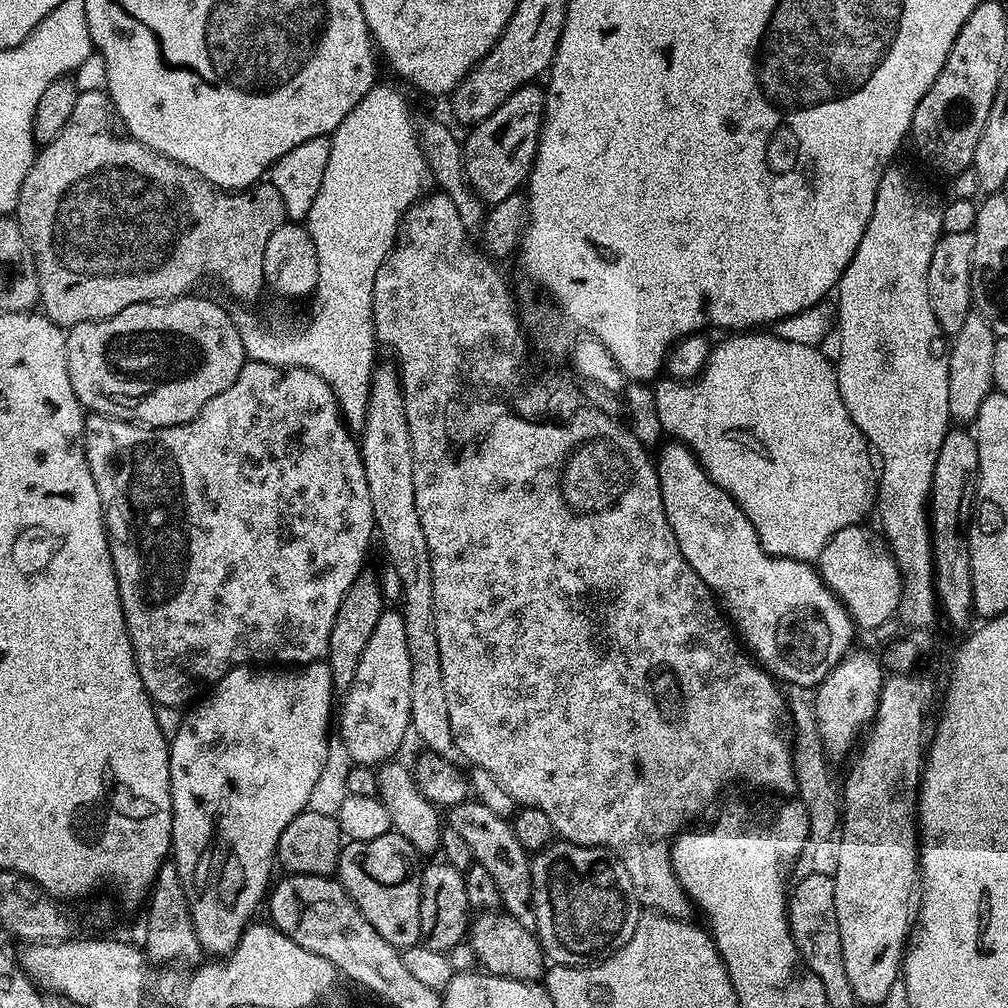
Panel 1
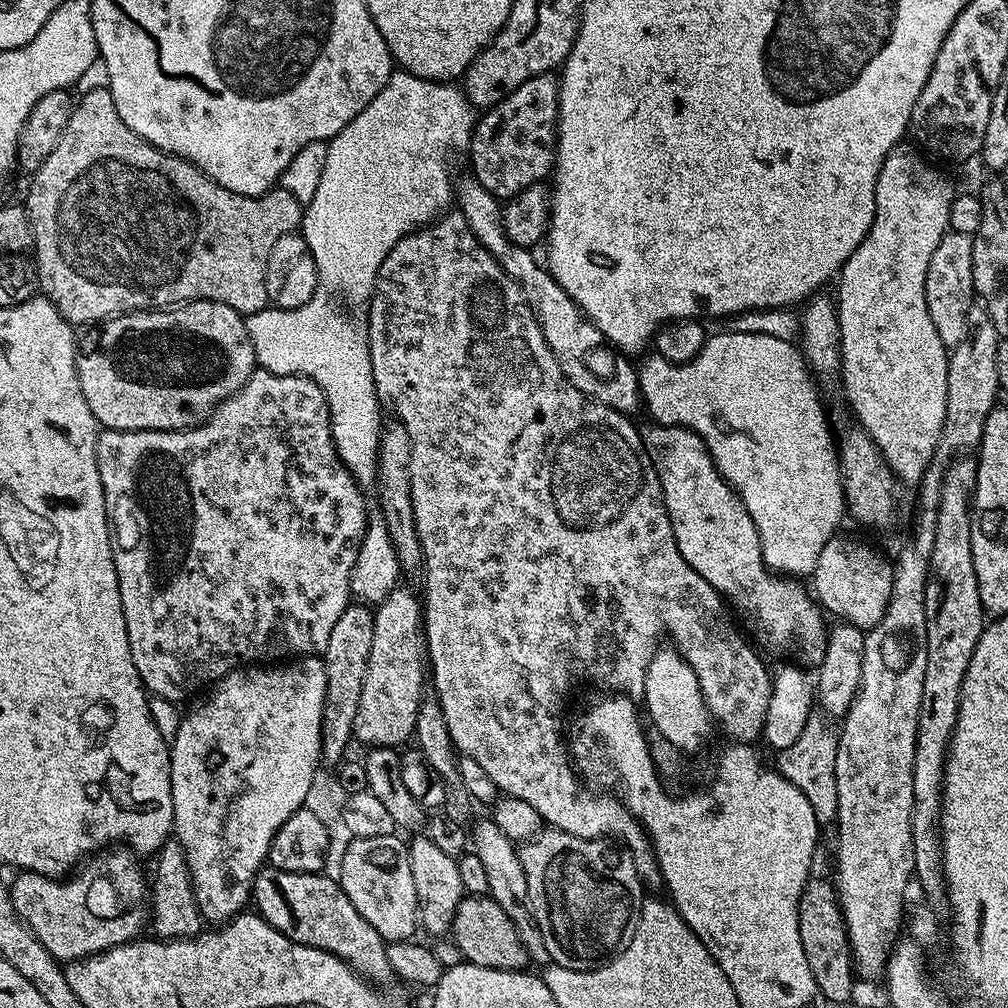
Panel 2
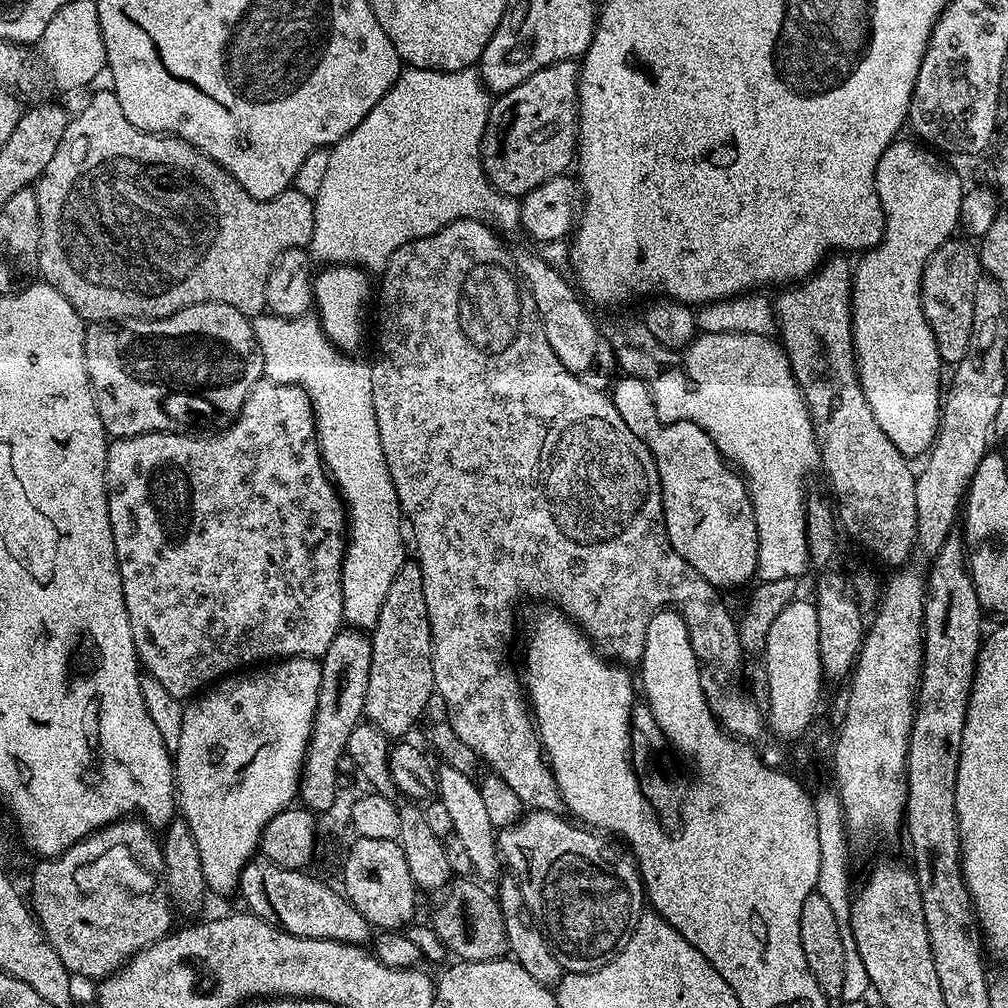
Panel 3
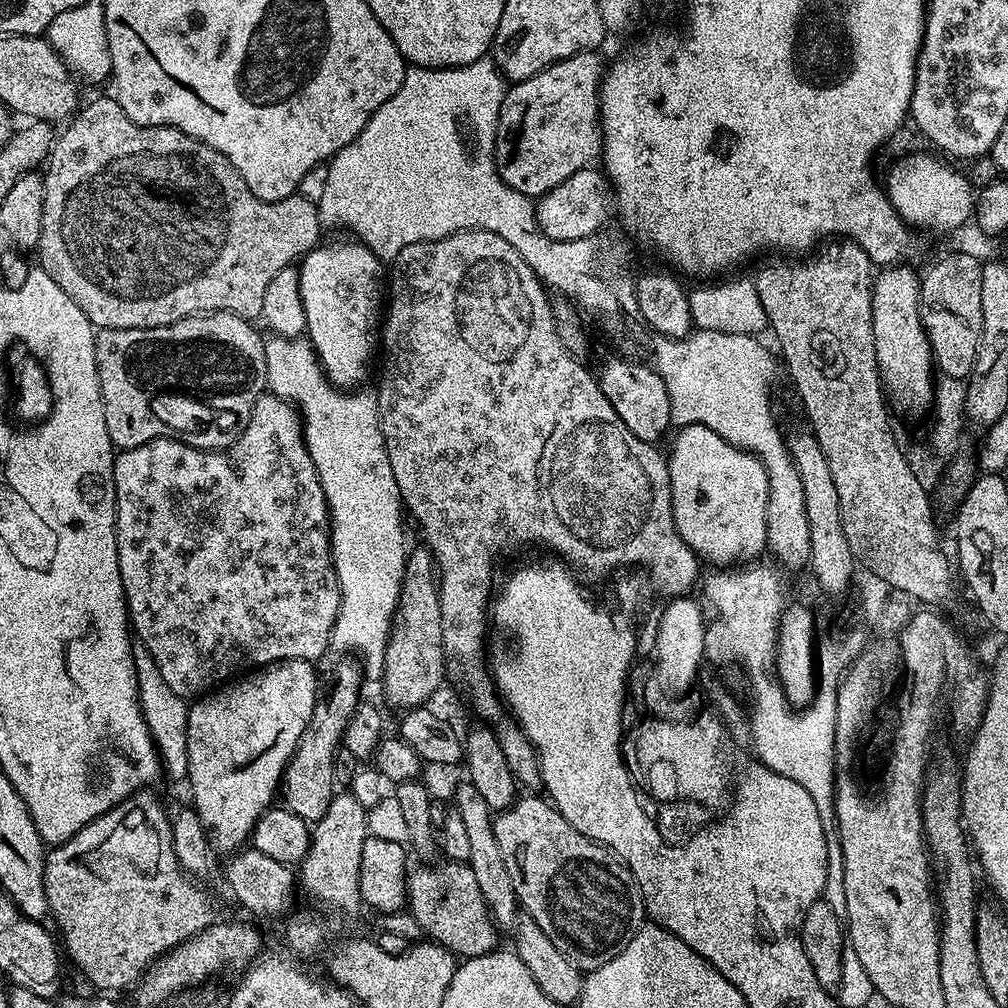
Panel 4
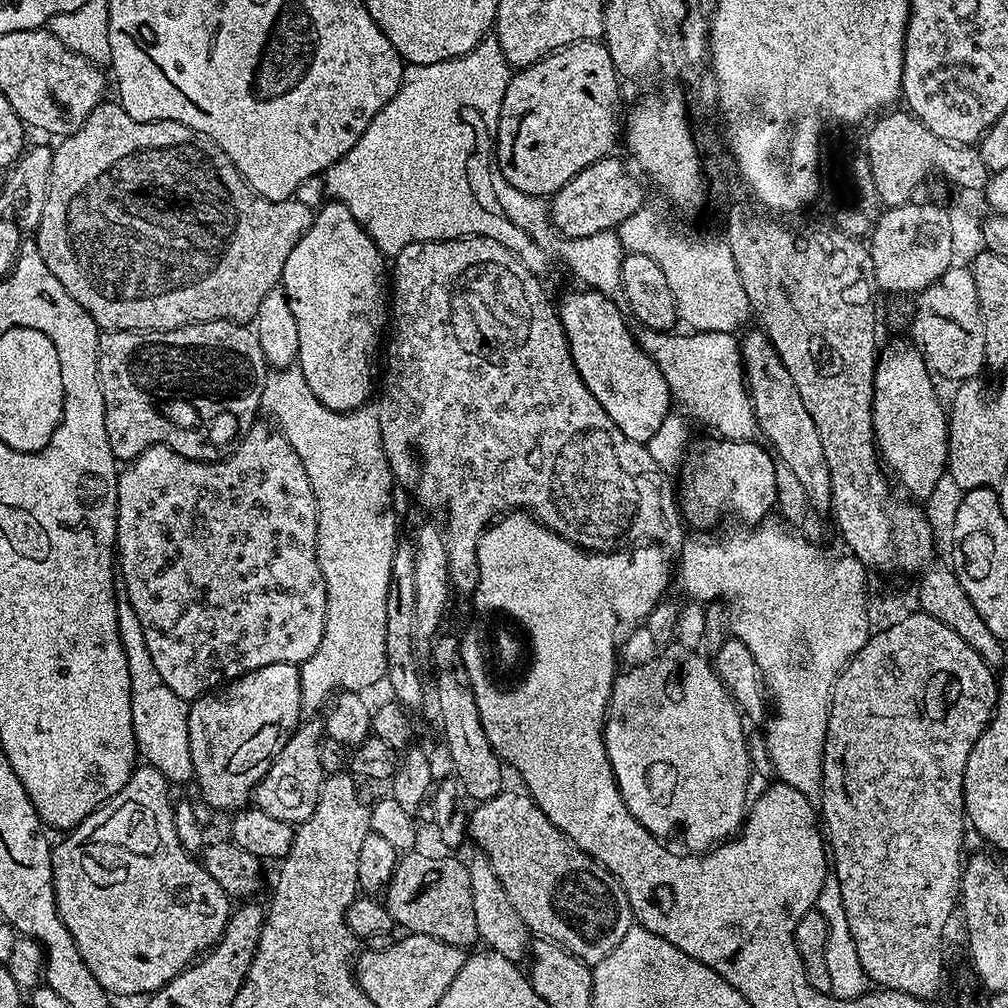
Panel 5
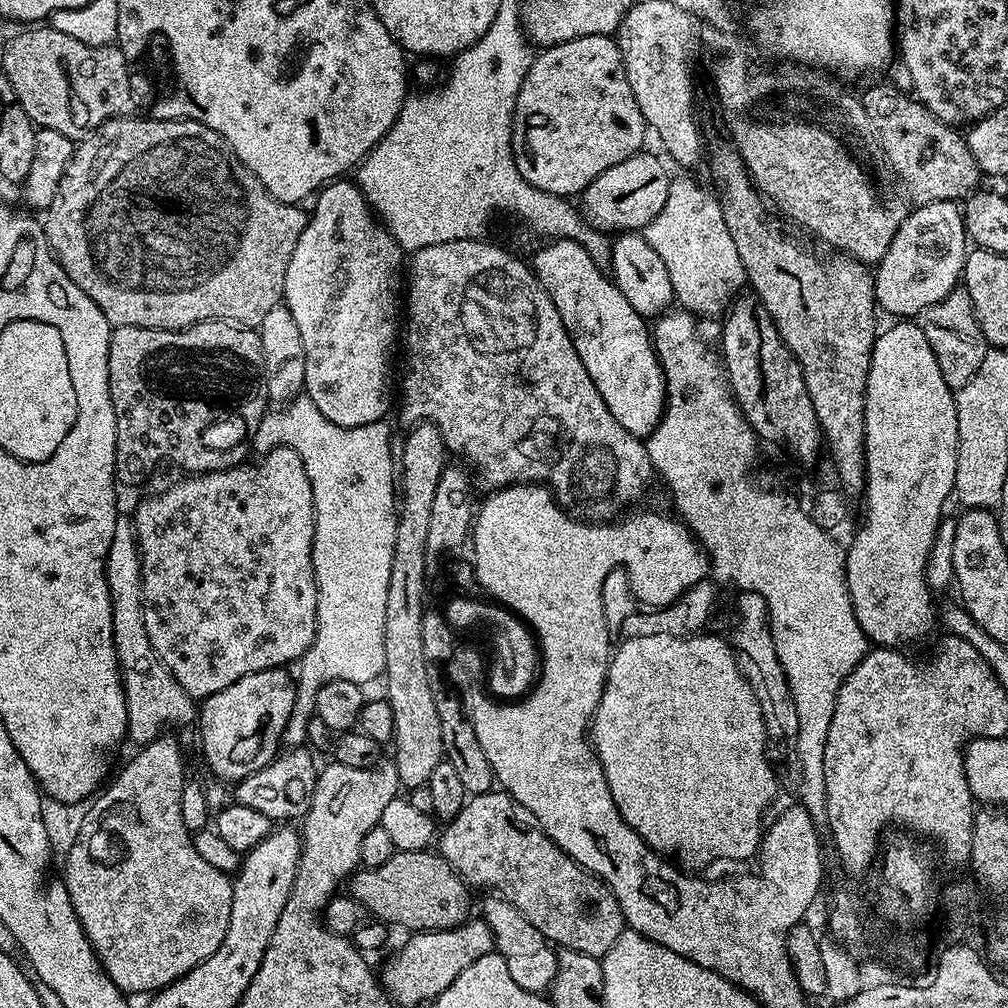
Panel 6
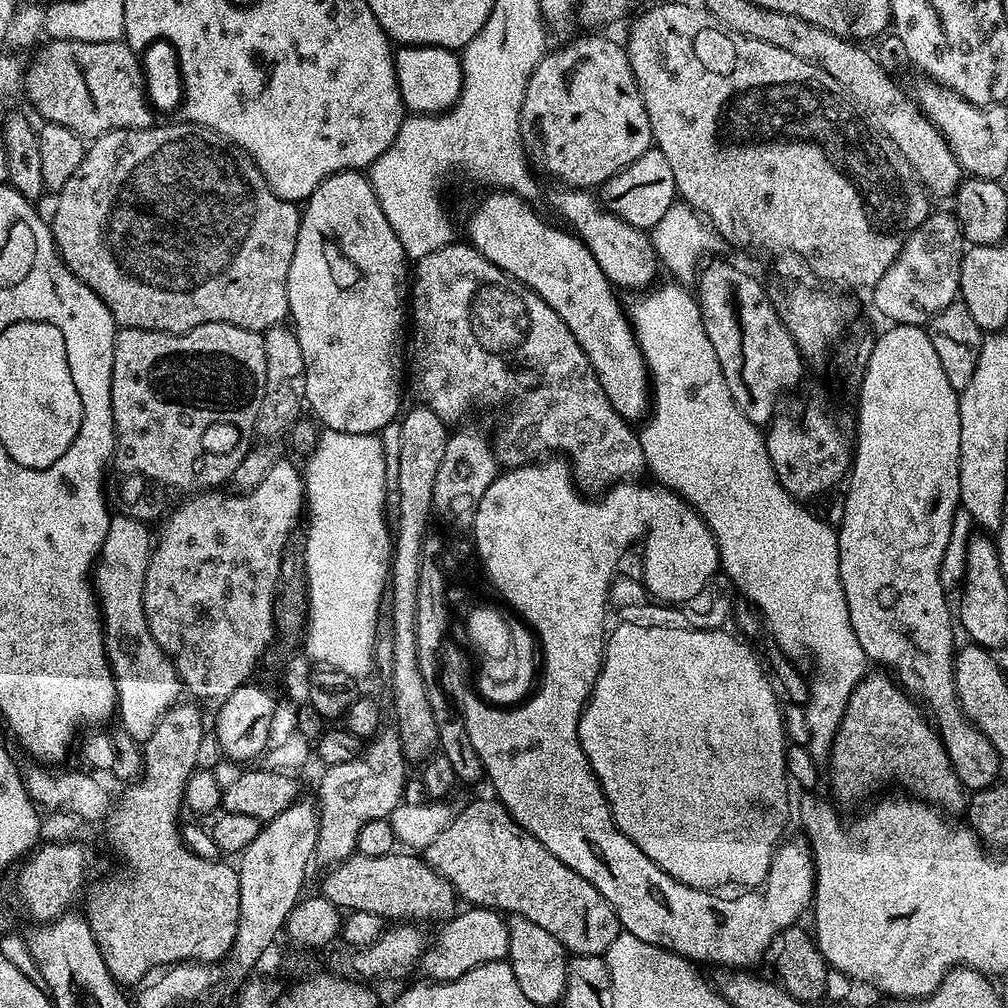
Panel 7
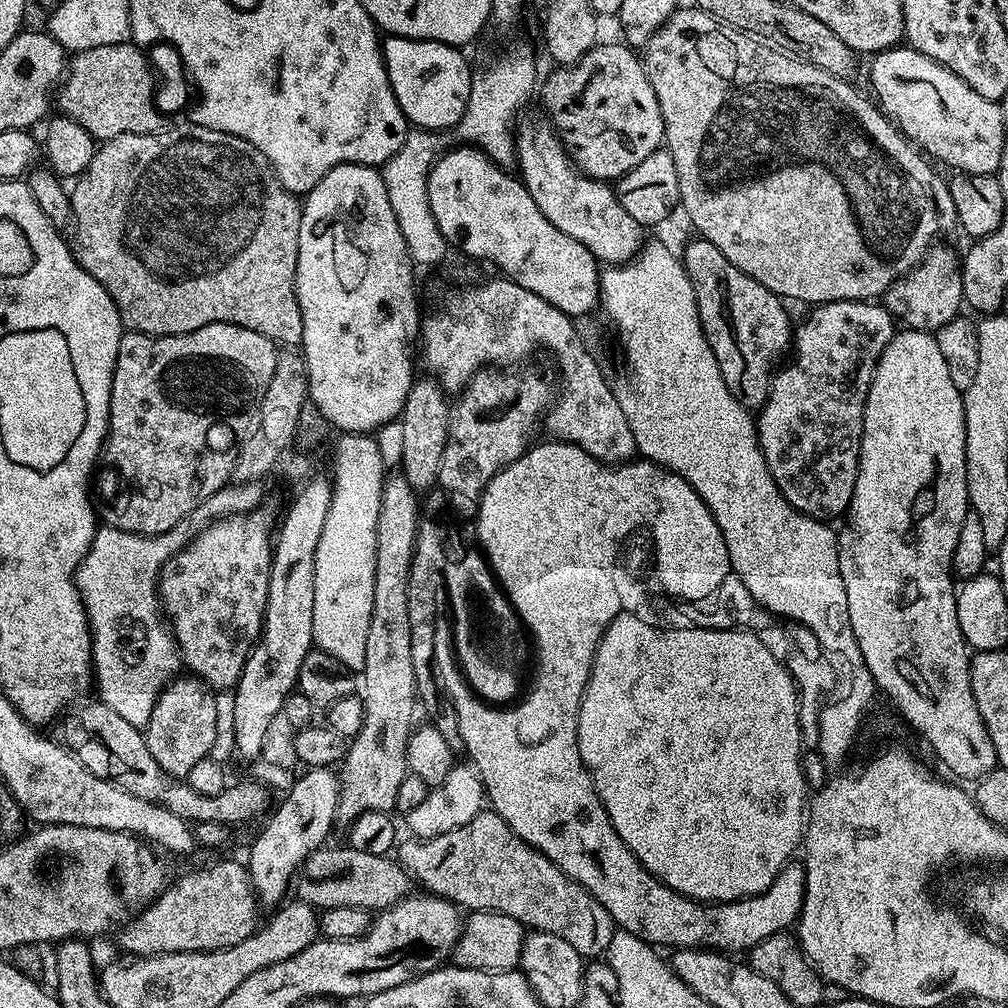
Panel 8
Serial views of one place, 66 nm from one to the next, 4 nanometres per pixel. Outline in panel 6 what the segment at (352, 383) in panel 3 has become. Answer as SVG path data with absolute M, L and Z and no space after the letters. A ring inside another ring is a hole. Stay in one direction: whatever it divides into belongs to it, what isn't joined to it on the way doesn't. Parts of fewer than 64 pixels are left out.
M301 394L291 401L287 406L280 406L277 412L269 411L261 420L254 444L260 447L259 451L265 453L271 448L284 445L295 450L302 458L302 466L306 466L306 474L310 478L310 486L314 494L314 510L316 511L316 533L312 543L312 561L316 571L316 585L320 601L318 602L318 618L316 619L316 633L314 642L305 650L304 655L298 661L300 676L298 672L298 695L294 702L292 716L288 719L288 725L284 731L283 743L288 746L300 746L305 743L306 729L313 716L316 715L316 695L318 690L326 682L341 680L342 682L354 682L361 686L368 686L371 680L379 681L384 675L384 623L386 622L386 590L390 590L390 562L394 558L394 538L396 537L396 518L398 515L398 480L394 475L394 444L388 437L387 423L384 420L375 420L373 424L347 428L330 422L314 406L314 402L306 394Z

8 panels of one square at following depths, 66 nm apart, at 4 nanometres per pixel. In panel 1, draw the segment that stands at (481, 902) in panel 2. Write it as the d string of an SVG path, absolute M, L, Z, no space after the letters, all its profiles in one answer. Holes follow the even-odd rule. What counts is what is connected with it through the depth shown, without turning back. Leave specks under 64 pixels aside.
M484 910L471 921L470 943L476 955L479 967L489 976L501 976L511 980L536 982L546 971L544 947L530 928L524 928L522 922L503 910Z

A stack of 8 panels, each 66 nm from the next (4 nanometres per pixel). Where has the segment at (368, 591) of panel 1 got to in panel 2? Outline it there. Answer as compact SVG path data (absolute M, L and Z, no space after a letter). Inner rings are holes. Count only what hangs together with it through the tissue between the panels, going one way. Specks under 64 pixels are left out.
M352 602L346 610L342 610L342 618L334 622L334 630L330 630L330 639L326 642L326 650L322 654L326 666L326 698L322 710L322 730L320 731L320 758L325 765L336 766L345 759L344 751L348 743L353 743L354 714L358 714L358 698L362 698L362 682L366 678L366 666L370 662L370 645L374 642L374 612L363 602Z

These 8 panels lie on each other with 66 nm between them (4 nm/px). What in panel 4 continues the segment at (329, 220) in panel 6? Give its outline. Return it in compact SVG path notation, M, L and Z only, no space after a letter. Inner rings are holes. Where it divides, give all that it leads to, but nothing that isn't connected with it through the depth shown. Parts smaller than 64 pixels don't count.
M332 240L321 243L304 253L298 264L300 274L300 293L302 310L306 314L306 338L312 343L320 366L324 369L328 381L341 390L352 390L368 376L368 363L372 360L372 351L378 348L378 325L382 320L382 305L386 300L386 280L380 277L382 261L359 240Z

